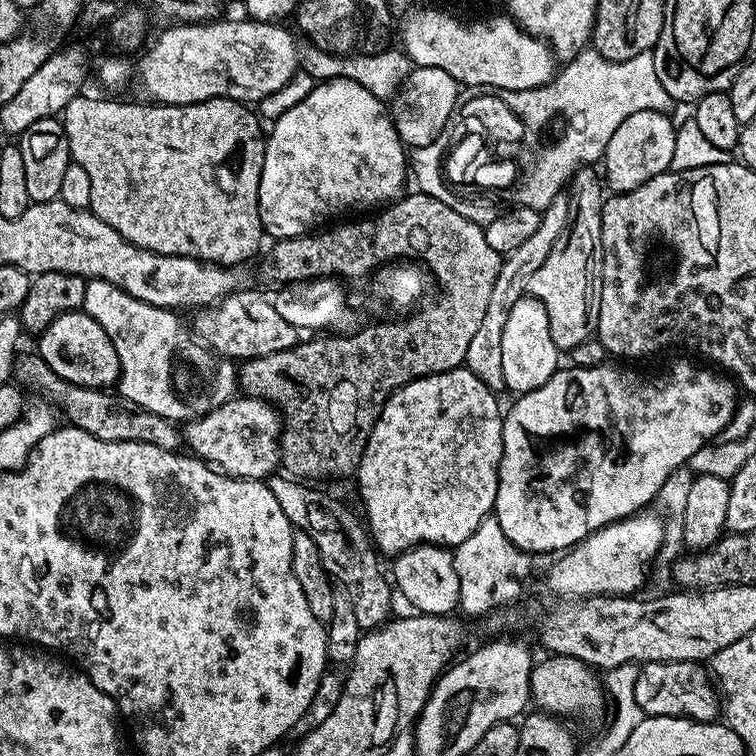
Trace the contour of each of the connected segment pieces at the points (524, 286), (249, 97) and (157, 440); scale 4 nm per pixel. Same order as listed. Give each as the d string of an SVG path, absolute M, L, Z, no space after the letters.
M561 194L553 198L550 206L546 206L540 213L540 221L538 222L538 230L534 230L534 235L526 238L526 242L522 242L522 246L518 246L518 250L507 253L503 257L500 265L500 273L494 282L494 290L490 293L490 302L486 306L486 315L482 317L482 323L478 325L478 330L474 333L474 339L470 342L470 350L466 350L466 358L464 364L473 372L491 392L500 394L505 391L504 379L502 378L502 330L506 330L506 318L510 318L510 310L514 306L514 302L518 302L520 296L525 295L528 290L528 283L534 274L534 270L538 270L538 266L542 266L542 262L546 262L546 254L550 254L550 250L554 246L554 242L562 234L564 227L568 225L568 198L567 195Z
M217 18L209 23L198 23L198 24L190 24L190 23L173 23L171 26L172 28L168 28L165 30L164 33L161 34L160 37L157 38L156 41L152 44L152 49L149 50L148 53L145 54L144 57L140 60L140 68L138 64L138 80L140 76L140 84L144 87L144 92L149 101L158 103L158 104L193 104L194 102L202 102L203 100L209 100L210 98L222 98L223 96L227 100L239 100L241 102L258 102L262 98L266 98L270 94L274 94L274 90L282 90L282 86L286 86L286 82L290 82L290 78L293 76L294 73L298 71L301 67L301 49L299 47L296 48L296 40L294 37L291 36L290 33L287 32L286 29L283 27L285 26L283 23L280 22L269 22L266 20L253 20L251 18L243 18L244 20L224 20L225 18Z
M38 354L23 356L21 355L14 364L15 383L29 393L41 392L44 395L41 397L55 402L59 411L68 415L67 423L71 427L86 430L86 434L102 438L102 442L146 442L150 446L158 446L171 452L181 447L182 432L173 421L138 406L138 402L130 402L130 398L115 391L87 388L66 382L58 378L58 374L54 374L54 370L50 370L50 366L46 366L46 362Z

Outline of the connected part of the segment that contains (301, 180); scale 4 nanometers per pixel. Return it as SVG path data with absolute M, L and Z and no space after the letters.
M333 79L317 83L298 106L286 110L271 128L266 136L262 178L258 186L260 221L269 237L285 240L306 236L340 218L335 216L343 212L364 214L394 204L405 195L404 179L407 181L410 176L405 141L401 140L385 101L358 82Z

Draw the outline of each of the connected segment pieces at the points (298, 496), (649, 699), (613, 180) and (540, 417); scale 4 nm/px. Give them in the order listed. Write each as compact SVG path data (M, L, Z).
M273 474L267 477L268 489L278 498L282 506L282 514L292 524L293 529L303 530L314 538L320 551L320 564L328 571L329 576L342 589L343 595L354 602L354 614L358 618L358 626L362 630L381 628L387 624L392 612L392 596L394 588L389 577L380 569L381 557L374 547L365 525L356 521L352 512L347 512L340 504L331 504L323 500L316 492L307 488L307 483L287 475Z
M663 660L645 664L640 668L638 682L634 686L634 698L642 706L645 716L685 716L688 720L712 722L721 715L722 700L718 689L699 663L683 660Z
M638 110L638 114L630 114L630 118L626 118L626 122L614 130L610 142L606 142L602 157L602 176L607 187L612 187L613 193L629 192L650 182L650 178L669 171L674 151L673 139L677 131L677 125L674 122L672 124L670 117L663 112Z
M605 362L593 368L577 368L575 366L561 367L542 386L534 390L517 395L512 409L507 409L504 416L504 429L502 430L502 458L498 468L498 490L496 491L496 507L494 518L498 526L502 526L502 534L514 542L522 552L537 554L536 552L563 553L569 548L576 547L580 541L612 524L615 520L624 520L627 516L635 516L645 506L651 505L657 499L660 487L667 475L674 470L687 465L688 459L706 443L715 441L721 435L720 431L731 425L732 417L736 412L738 403L738 388L731 379L725 378L719 371L707 372L706 369L696 369L692 364L672 364L665 372L657 376L643 376L632 368L619 368L616 364Z

